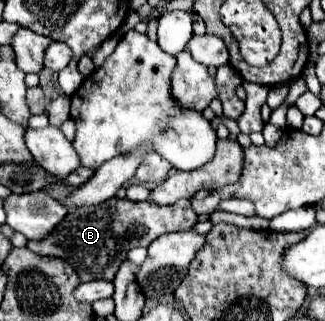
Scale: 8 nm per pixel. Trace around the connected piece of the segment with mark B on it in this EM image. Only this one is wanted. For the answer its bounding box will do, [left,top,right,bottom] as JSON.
[27,198,199,282]

